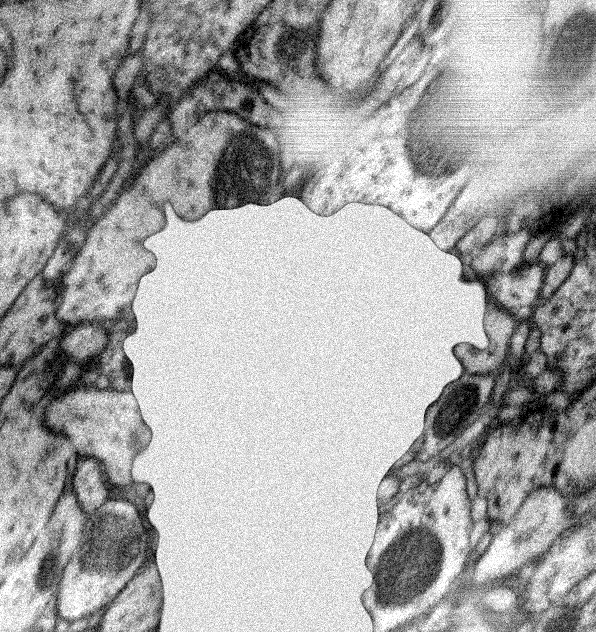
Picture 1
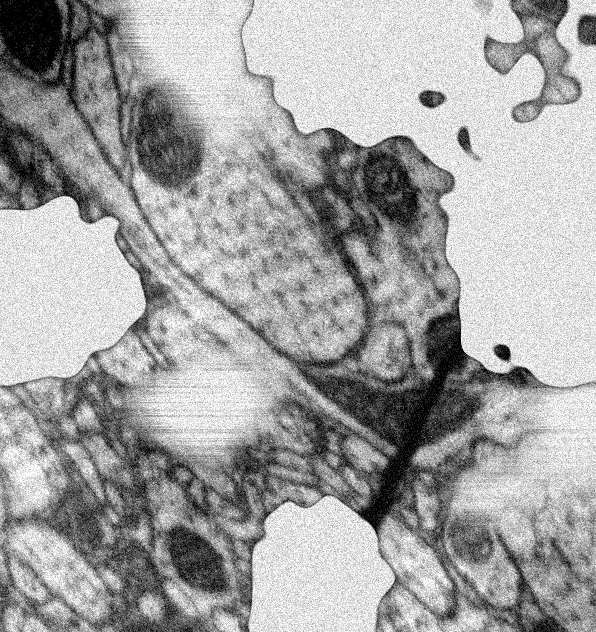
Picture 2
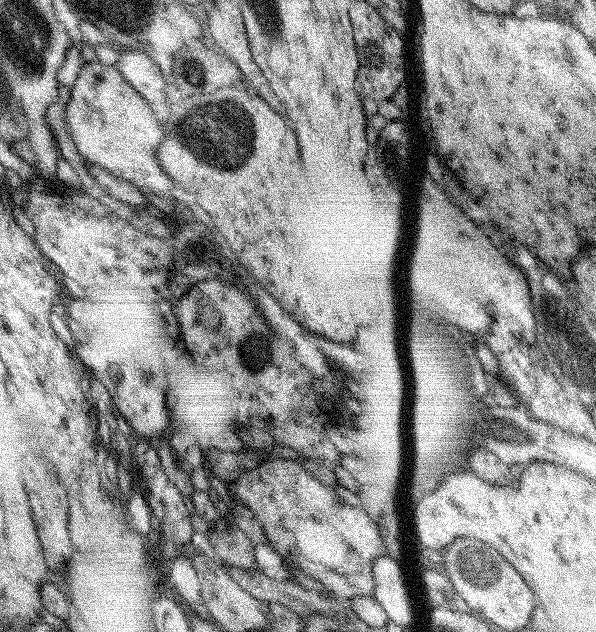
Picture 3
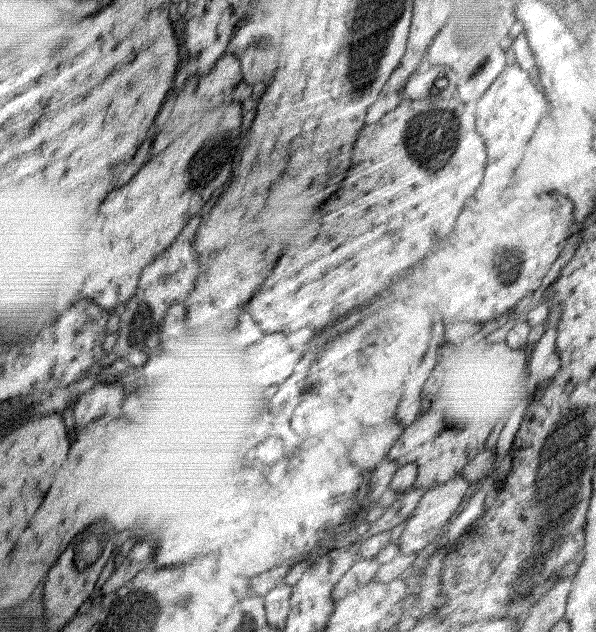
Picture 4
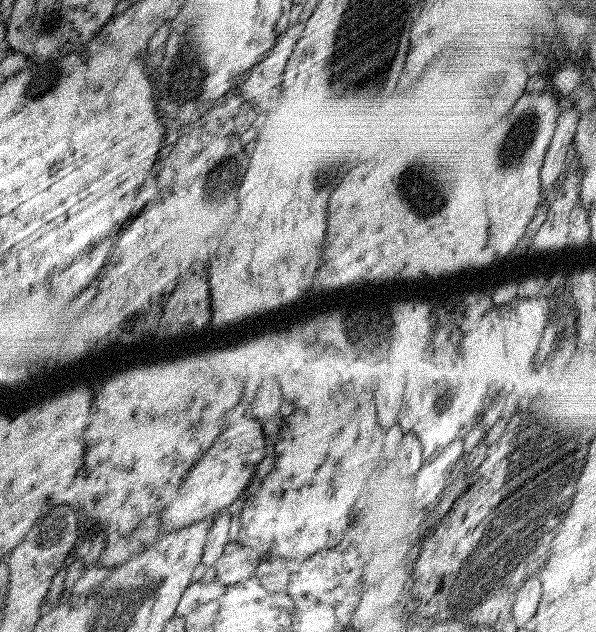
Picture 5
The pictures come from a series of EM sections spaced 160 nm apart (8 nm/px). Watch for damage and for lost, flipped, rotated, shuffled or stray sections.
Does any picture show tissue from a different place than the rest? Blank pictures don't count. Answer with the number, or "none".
none

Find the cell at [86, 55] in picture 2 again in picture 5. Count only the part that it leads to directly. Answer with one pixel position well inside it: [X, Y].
[509, 157]

